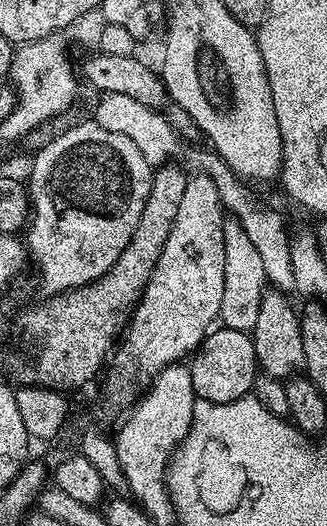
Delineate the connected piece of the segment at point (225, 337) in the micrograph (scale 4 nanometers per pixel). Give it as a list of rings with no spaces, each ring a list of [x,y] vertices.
[[[223,325],[211,329],[194,351],[188,365],[195,399],[203,398],[212,404],[228,404],[247,397],[253,391],[254,378],[260,372],[253,337],[247,331]]]

